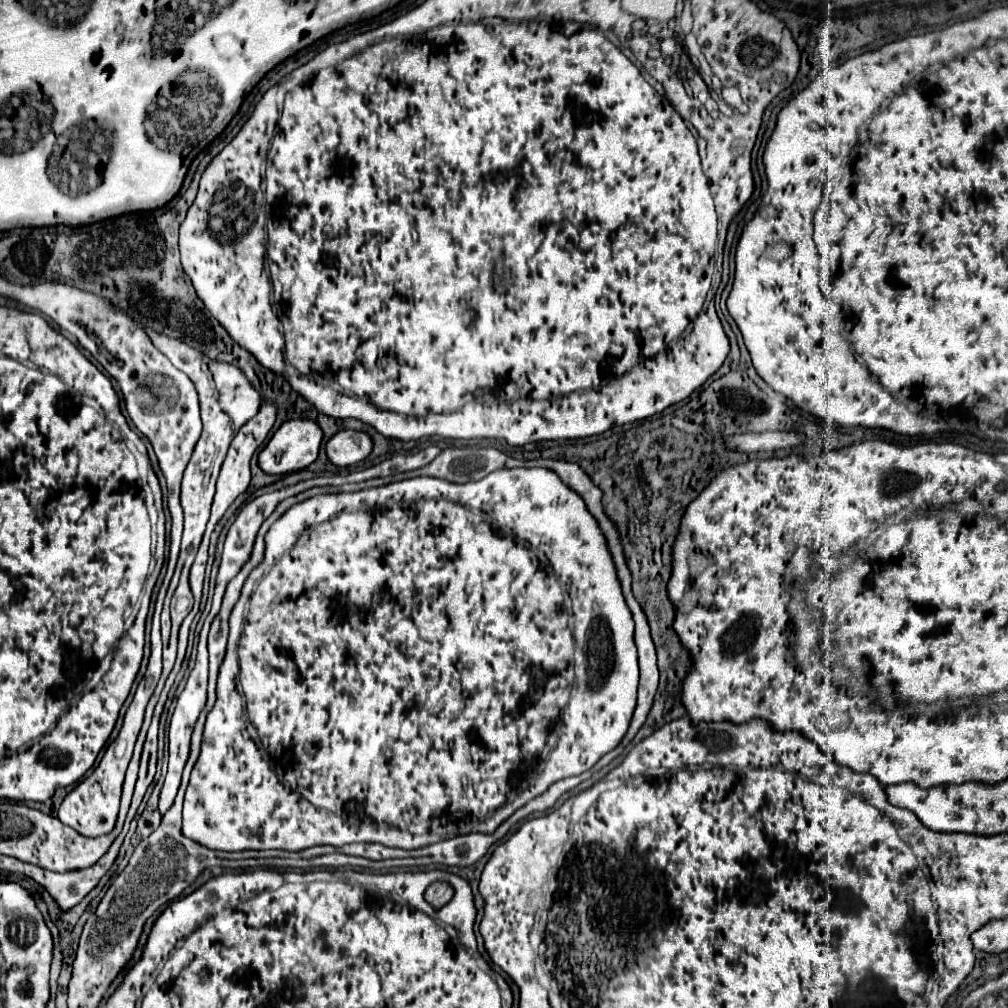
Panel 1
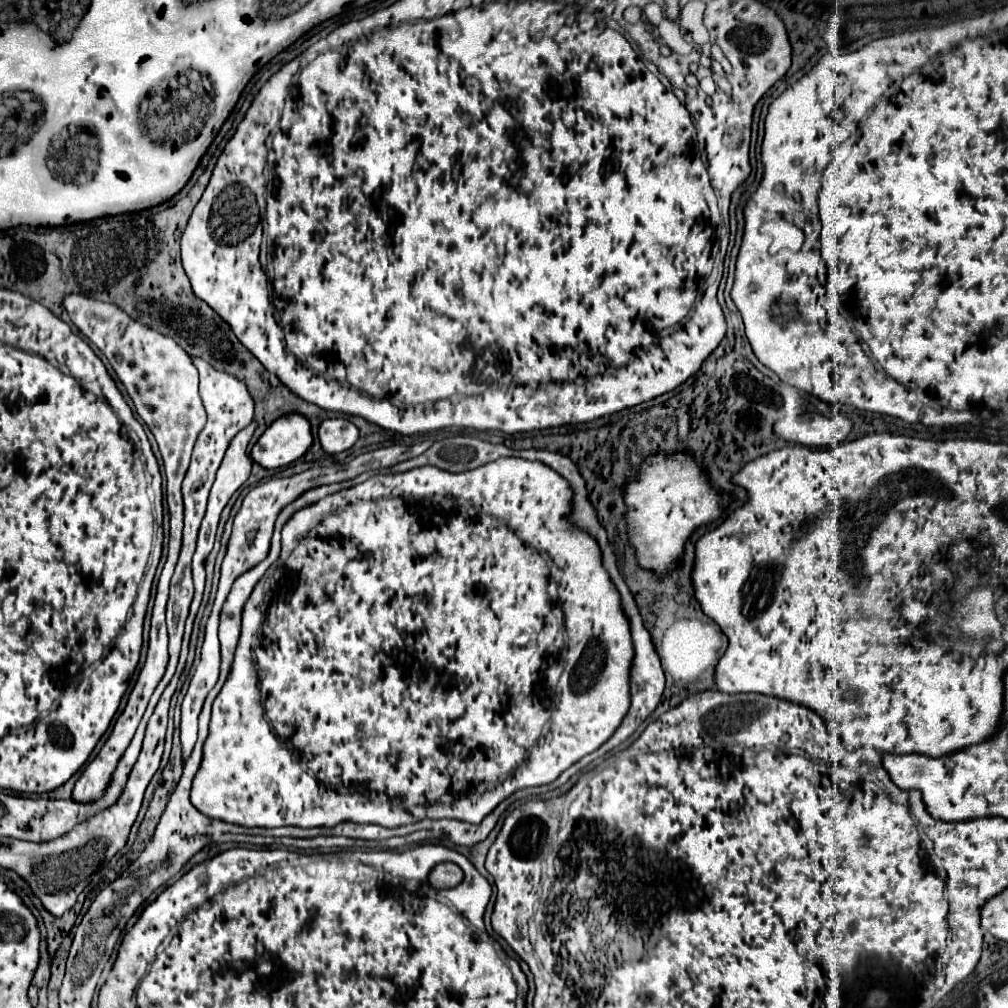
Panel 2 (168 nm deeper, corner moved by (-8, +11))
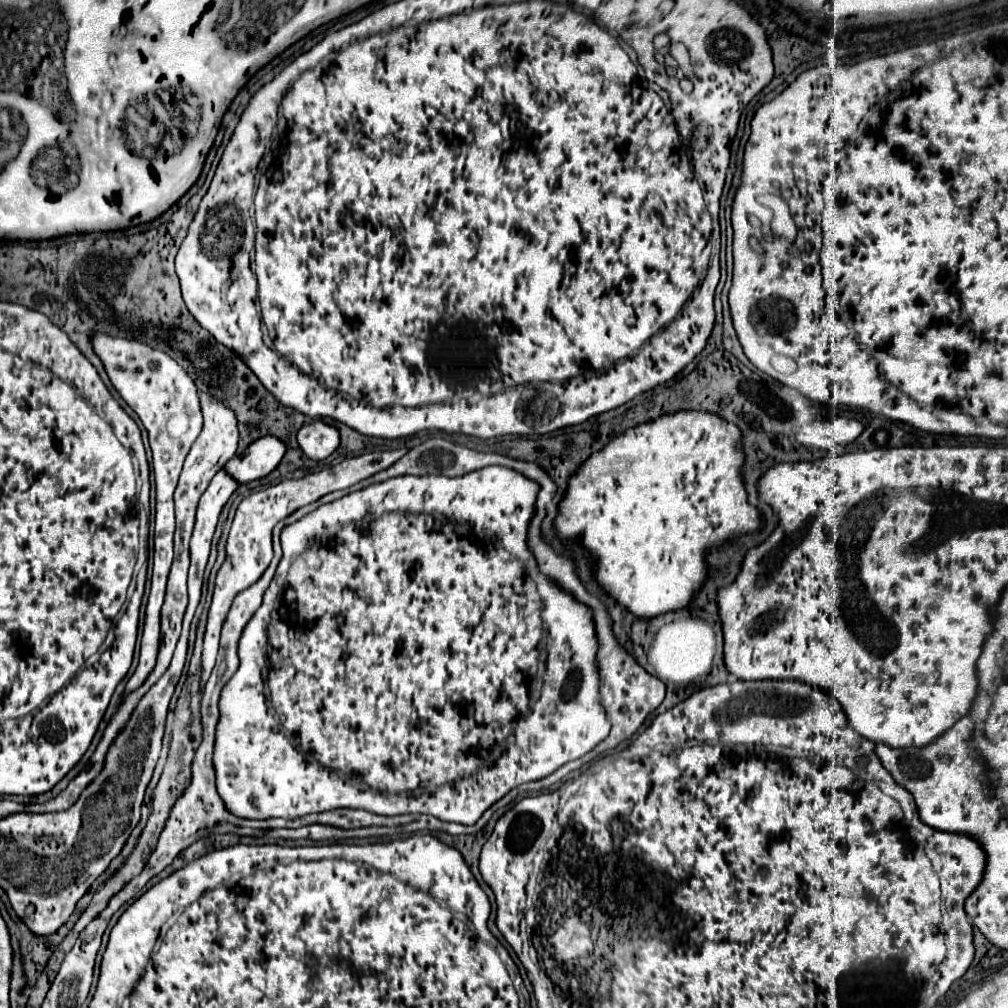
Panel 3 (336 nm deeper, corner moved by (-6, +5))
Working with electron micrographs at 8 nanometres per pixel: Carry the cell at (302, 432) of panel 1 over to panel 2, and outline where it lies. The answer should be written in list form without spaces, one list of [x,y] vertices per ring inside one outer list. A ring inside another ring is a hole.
[[[296,413],[276,419],[252,447],[250,457],[266,469],[286,467],[300,459],[314,443],[312,425]]]

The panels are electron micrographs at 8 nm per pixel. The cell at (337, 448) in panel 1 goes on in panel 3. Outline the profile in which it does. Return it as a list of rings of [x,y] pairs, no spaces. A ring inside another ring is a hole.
[[[314,421],[314,423],[300,427],[300,431],[296,433],[296,441],[308,459],[322,461],[338,449],[340,433],[338,429],[330,427],[328,423]]]

